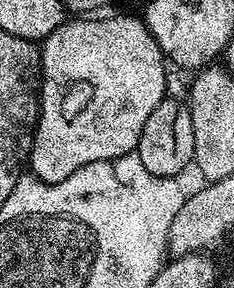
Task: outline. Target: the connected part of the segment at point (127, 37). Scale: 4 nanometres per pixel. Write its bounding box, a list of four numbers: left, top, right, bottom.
[29,20,169,185]

